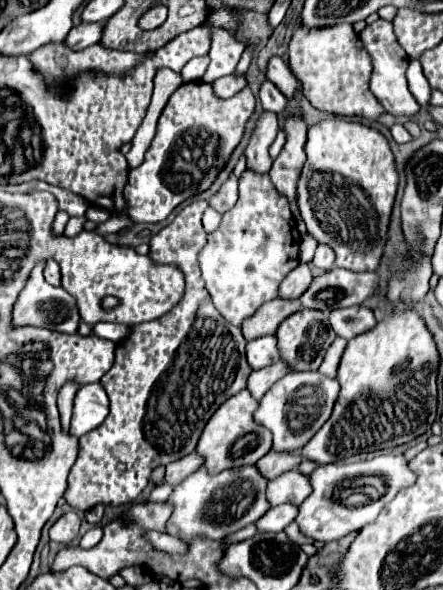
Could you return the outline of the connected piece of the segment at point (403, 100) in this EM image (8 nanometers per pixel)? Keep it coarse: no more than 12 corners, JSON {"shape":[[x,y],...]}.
{"shape":[[392,23],[358,33],[372,57],[370,91],[392,115],[414,115],[408,55]]}

